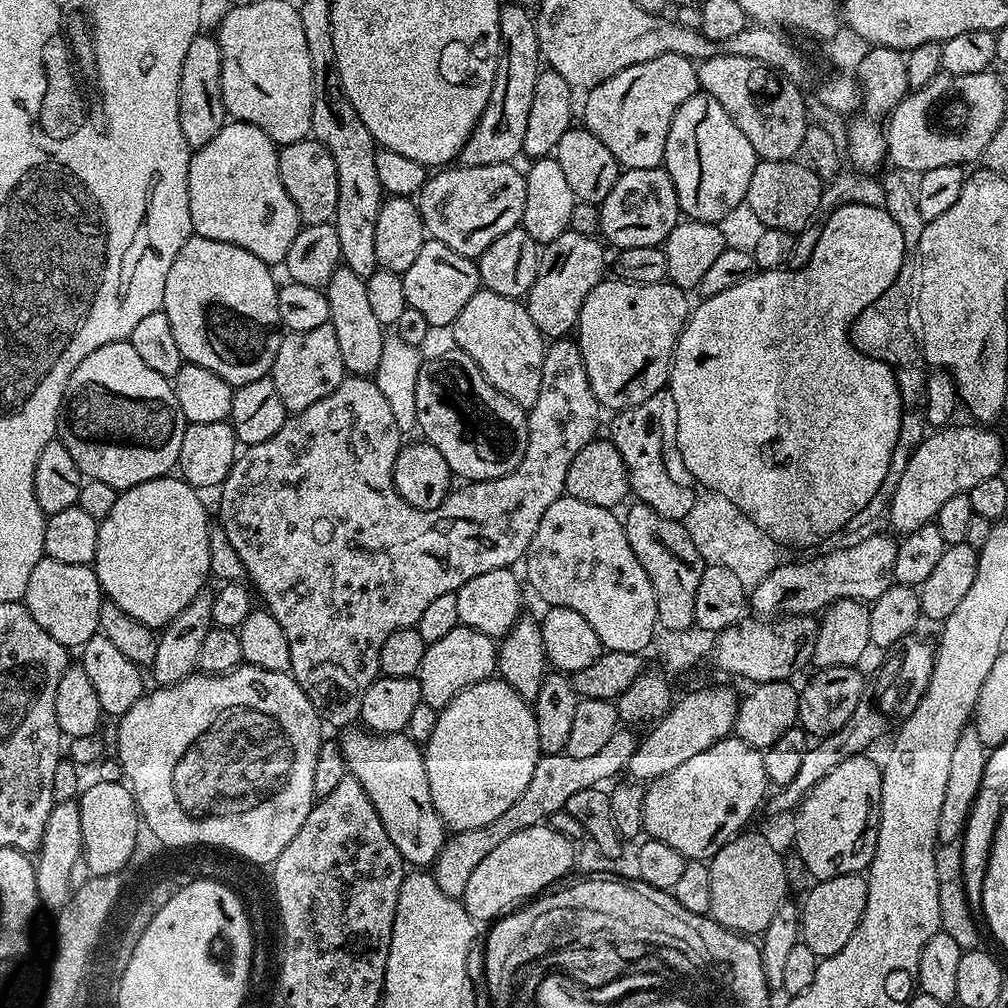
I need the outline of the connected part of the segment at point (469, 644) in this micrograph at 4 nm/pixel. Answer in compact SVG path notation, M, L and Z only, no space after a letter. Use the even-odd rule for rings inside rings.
M463 626L450 630L450 634L438 638L438 642L427 645L422 654L422 666L418 673L421 701L429 704L431 708L439 710L446 707L462 690L466 690L483 680L493 679L494 673L497 671L497 647L497 641L493 637Z

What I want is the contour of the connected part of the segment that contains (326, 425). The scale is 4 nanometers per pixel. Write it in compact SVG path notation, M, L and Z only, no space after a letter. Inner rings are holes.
M556 338L551 341L544 349L544 361L542 362L542 390L538 390L538 402L534 402L534 406L527 409L528 418L528 445L526 446L526 454L522 458L522 462L518 462L518 466L510 474L499 476L493 480L477 480L475 482L465 483L465 488L457 487L455 491L449 494L442 506L438 506L429 512L418 510L414 506L406 503L398 493L394 482L388 484L388 476L384 476L384 448L388 448L388 436L402 436L398 426L395 424L394 414L391 413L390 405L386 402L386 397L379 389L375 379L367 376L345 375L344 381L338 386L338 390L334 390L330 394L326 394L326 398L322 398L318 402L314 402L314 406L306 406L306 410L301 412L293 412L287 417L285 424L273 437L268 441L258 442L257 444L249 444L243 449L244 453L235 457L235 463L231 466L231 472L226 480L219 485L218 494L220 494L220 524L224 527L224 536L228 539L228 548L238 554L238 558L242 558L242 566L244 567L245 577L250 581L251 587L254 589L255 595L264 599L263 607L274 618L278 618L278 626L282 626L282 630L286 630L286 642L290 642L290 675L296 681L297 686L310 697L312 703L319 712L321 721L332 724L344 724L340 726L348 726L359 717L360 714L360 697L380 676L380 647L382 642L386 642L386 638L390 634L394 634L396 628L415 628L416 623L422 618L422 610L426 610L426 606L430 606L430 602L434 602L434 598L442 598L442 594L447 592L456 592L463 584L470 582L470 578L478 578L478 574L486 574L486 570L498 570L499 568L512 568L515 560L527 553L530 542L534 538L534 530L538 530L538 522L542 522L542 514L546 514L546 510L550 510L550 506L554 506L554 502L558 502L560 496L565 495L564 487L566 486L566 474L570 471L570 462L574 462L574 458L578 454L578 450L582 450L582 446L586 446L590 441L597 439L600 428L600 412L602 406L596 401L594 390L590 386L590 382L586 378L586 366L582 362L582 354L580 353L579 343L572 338Z

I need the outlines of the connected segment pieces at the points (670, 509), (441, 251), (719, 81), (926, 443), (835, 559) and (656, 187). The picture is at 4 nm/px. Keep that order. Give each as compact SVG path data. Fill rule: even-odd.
M655 392L646 402L617 411L613 416L616 417L612 420L610 439L618 454L622 454L631 495L658 514L683 522L694 506L698 488L678 450L678 406L674 406L672 393Z
M431 238L425 239L422 250L418 250L418 258L414 258L410 270L406 270L402 275L408 306L419 310L425 316L428 324L430 321L436 320L432 326L436 330L444 330L451 326L458 318L458 314L462 314L462 306L466 306L466 302L470 302L470 298L474 298L474 294L479 292L482 287L480 269L473 257L458 254L458 250L450 250L450 246Z
M719 54L699 61L696 70L699 87L708 95L718 98L734 118L738 130L750 138L760 160L791 160L804 147L804 135L810 125L808 112L804 109L801 89L768 65L754 58Z
M967 422L961 428L941 427L926 435L914 451L902 476L895 481L892 505L888 508L888 520L900 534L918 530L923 524L935 521L938 510L950 498L963 496L978 482L1001 475L1004 464L1004 440L991 427Z
M868 536L857 544L824 552L801 564L785 562L751 589L751 611L756 611L753 613L760 618L811 616L823 613L836 600L877 600L892 588L896 579L894 558L898 558L898 540L892 536Z
M662 166L650 169L625 169L618 177L614 187L616 192L608 192L600 203L600 231L603 239L615 249L634 249L637 246L654 245L659 247L669 235L664 232L664 175Z

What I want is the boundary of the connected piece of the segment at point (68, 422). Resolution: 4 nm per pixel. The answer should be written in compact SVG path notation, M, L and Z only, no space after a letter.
M119 340L110 342L106 346L98 346L98 350L94 350L94 354L90 354L86 358L82 358L82 362L78 362L78 370L74 370L74 374L70 374L70 382L64 391L64 403L60 406L58 439L61 444L66 446L66 450L70 450L70 458L74 458L74 462L80 467L81 477L106 482L106 486L123 490L138 486L142 482L150 482L159 476L169 475L177 467L185 425L184 415L178 406L178 398L172 389L172 380L158 374L158 371L152 370L150 366L146 366L146 362L142 360L141 355L128 340Z

